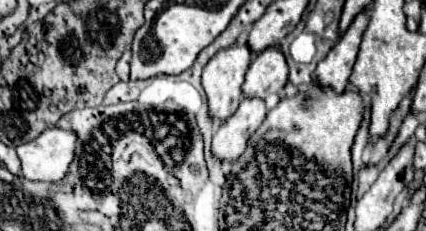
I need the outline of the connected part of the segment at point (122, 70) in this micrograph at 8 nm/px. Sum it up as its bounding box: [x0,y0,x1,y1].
[117,50,131,82]

